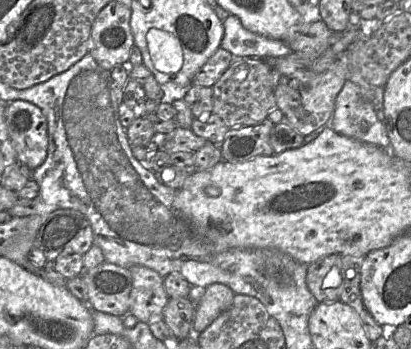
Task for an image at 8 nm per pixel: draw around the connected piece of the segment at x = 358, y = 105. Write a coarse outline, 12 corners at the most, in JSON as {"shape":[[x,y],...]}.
{"shape":[[346,80],[325,126],[388,148],[373,89]]}

